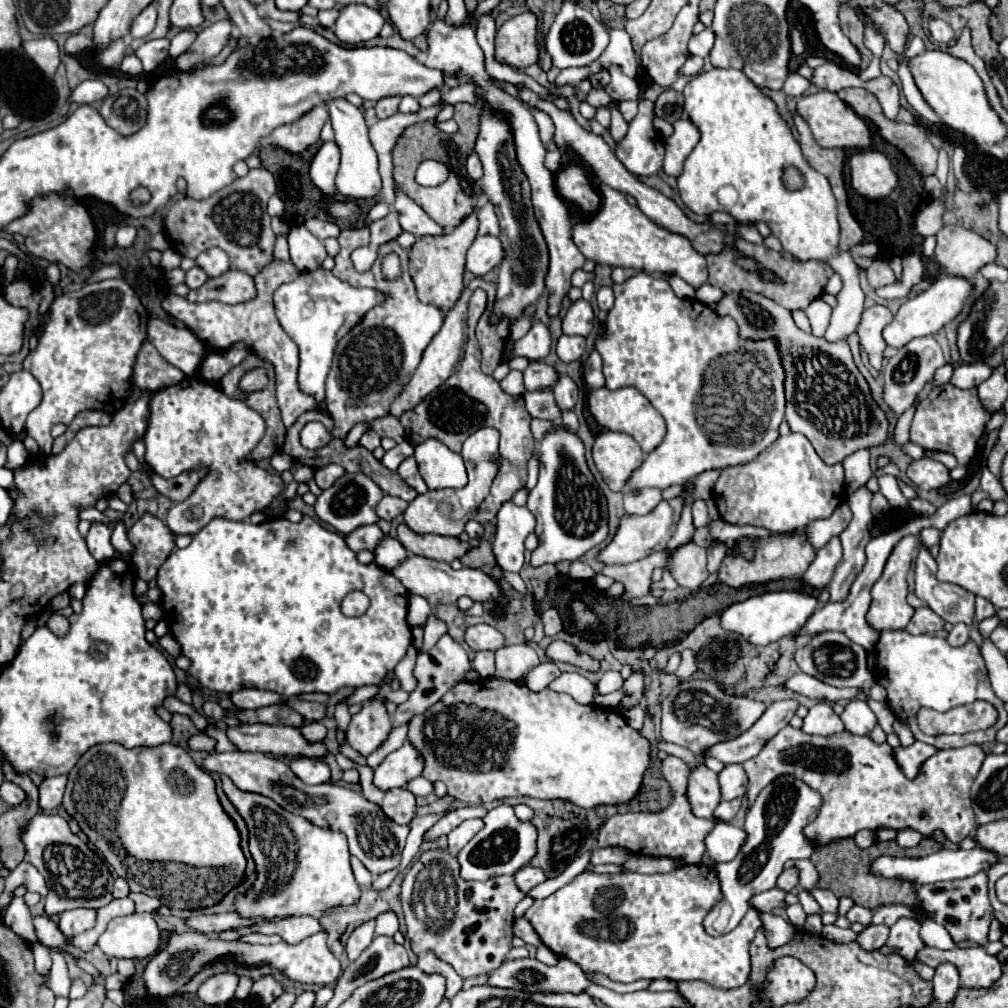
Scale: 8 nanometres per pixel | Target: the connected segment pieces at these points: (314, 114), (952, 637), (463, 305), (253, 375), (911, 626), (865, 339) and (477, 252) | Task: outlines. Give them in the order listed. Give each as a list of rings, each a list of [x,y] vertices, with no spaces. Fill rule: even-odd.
[[[315,106],[295,122],[275,128],[265,140],[267,144],[279,146],[287,152],[303,152],[305,148],[309,148],[319,140],[319,132],[327,122],[327,118],[329,116],[325,106]]]
[[[955,624],[953,630],[947,634],[947,642],[951,646],[959,646],[959,644],[965,644],[969,638],[969,628],[965,624]]]
[[[483,278],[471,280],[471,284],[463,290],[461,298],[457,300],[455,308],[447,312],[447,318],[445,318],[441,330],[433,336],[431,344],[429,344],[427,350],[423,352],[421,364],[419,364],[419,368],[415,370],[415,376],[411,378],[411,382],[407,384],[407,388],[403,388],[403,392],[399,394],[399,398],[393,400],[393,404],[391,404],[391,414],[393,414],[393,416],[401,416],[403,412],[407,412],[407,410],[411,410],[413,406],[417,406],[427,394],[431,394],[431,392],[433,392],[435,388],[439,388],[449,376],[455,374],[455,370],[458,369],[461,361],[461,348],[463,348],[463,322],[465,322],[465,314],[467,314],[467,302],[469,302],[469,296],[473,294],[473,290],[477,290],[477,288],[483,288],[483,290],[487,292],[489,302],[495,300],[495,286],[493,286],[493,284],[485,282]]]
[[[253,370],[253,372],[245,374],[243,380],[241,380],[241,388],[243,388],[245,392],[263,388],[265,384],[267,384],[267,372],[265,372],[265,370]]]
[[[917,608],[915,616],[907,624],[909,634],[937,634],[943,630],[943,620],[931,612],[931,608]]]
[[[871,306],[865,308],[861,314],[861,320],[857,324],[857,336],[863,346],[863,350],[869,356],[869,362],[873,368],[881,368],[883,364],[883,352],[887,348],[887,342],[883,340],[885,326],[893,320],[893,314],[885,306]]]
[[[477,236],[467,250],[467,270],[483,276],[503,262],[505,250],[497,236]]]

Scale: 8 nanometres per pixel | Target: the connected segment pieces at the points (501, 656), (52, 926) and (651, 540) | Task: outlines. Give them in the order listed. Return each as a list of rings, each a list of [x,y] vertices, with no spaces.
[[[529,644],[501,646],[495,650],[495,660],[495,678],[499,680],[521,680],[529,668],[539,664],[539,656]]]
[[[37,916],[37,918],[33,918],[33,926],[35,926],[37,940],[39,940],[41,944],[55,946],[55,948],[63,950],[67,938],[65,938],[65,934],[59,930],[59,926],[53,922],[53,918],[49,918],[49,916]]]
[[[683,484],[683,492],[677,498],[671,500],[661,500],[649,514],[645,516],[635,516],[635,514],[625,514],[619,522],[619,528],[613,536],[613,540],[607,544],[607,548],[603,548],[597,556],[599,562],[603,564],[629,564],[635,560],[641,560],[653,552],[665,550],[667,542],[671,540],[679,520],[681,520],[681,508],[685,506],[685,492],[691,490],[691,484]]]

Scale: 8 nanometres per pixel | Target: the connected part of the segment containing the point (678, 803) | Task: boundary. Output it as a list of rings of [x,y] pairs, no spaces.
[[[667,756],[661,762],[661,772],[665,780],[671,784],[675,798],[669,808],[661,814],[617,814],[607,820],[599,834],[599,846],[619,846],[629,850],[631,854],[647,854],[647,856],[669,856],[669,858],[683,858],[687,864],[699,864],[705,854],[705,838],[713,828],[711,820],[703,820],[693,816],[687,798],[683,796],[683,788],[687,786],[687,764],[677,756]]]

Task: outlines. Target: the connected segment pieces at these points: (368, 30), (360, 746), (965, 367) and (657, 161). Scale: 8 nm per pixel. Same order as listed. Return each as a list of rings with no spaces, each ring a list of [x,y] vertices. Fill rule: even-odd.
[[[347,4],[339,8],[339,18],[335,22],[335,34],[341,42],[361,44],[375,36],[383,28],[385,18],[365,4]]]
[[[367,700],[359,714],[355,714],[345,730],[347,742],[353,750],[369,756],[387,738],[391,730],[391,720],[387,716],[385,700]]]
[[[975,362],[975,364],[961,364],[955,368],[951,384],[957,388],[973,388],[985,382],[991,376],[991,366],[987,362]]]
[[[639,100],[639,112],[629,122],[627,134],[617,142],[615,156],[635,176],[653,176],[663,166],[665,146],[653,128],[653,102]]]

